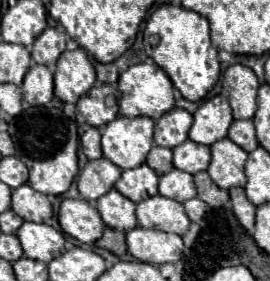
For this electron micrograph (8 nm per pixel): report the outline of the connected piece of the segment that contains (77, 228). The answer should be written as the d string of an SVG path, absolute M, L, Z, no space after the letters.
M82 198L64 200L60 206L58 220L64 234L84 244L94 244L104 232L104 222L100 218L100 212Z

